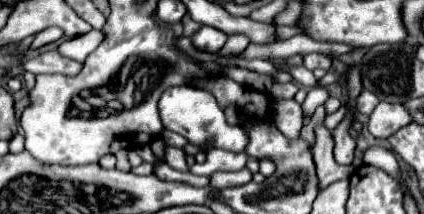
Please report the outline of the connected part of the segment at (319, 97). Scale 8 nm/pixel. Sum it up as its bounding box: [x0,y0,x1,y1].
[301,86,329,118]

